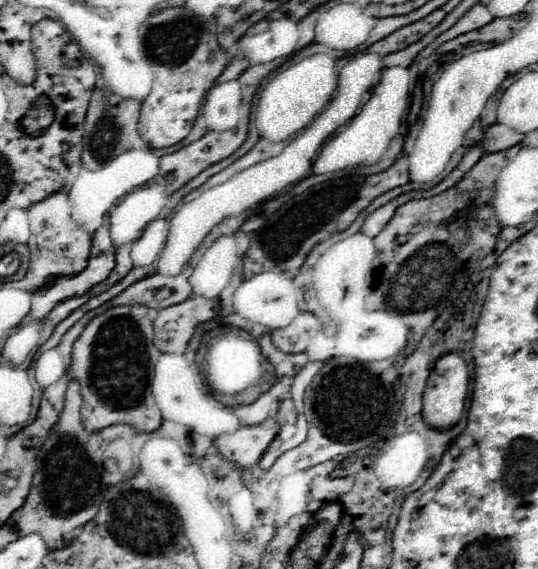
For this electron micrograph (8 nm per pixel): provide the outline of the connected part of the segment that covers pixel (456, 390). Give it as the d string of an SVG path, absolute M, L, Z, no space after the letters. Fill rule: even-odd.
M448 352L448 354L440 356L430 372L430 378L426 382L426 390L422 396L422 402L424 402L422 414L424 414L426 424L432 428L438 428L438 430L446 430L446 428L454 426L462 416L466 394L468 394L468 368L466 368L462 354Z

